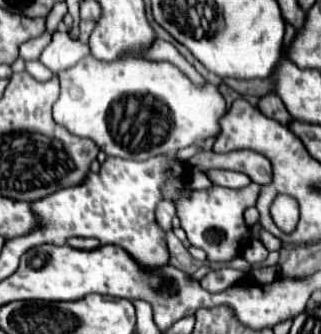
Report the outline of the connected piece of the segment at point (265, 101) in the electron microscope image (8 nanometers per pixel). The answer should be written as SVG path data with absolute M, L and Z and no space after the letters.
M267 94L267 96L263 96L263 98L259 100L259 110L261 110L265 116L269 116L269 118L285 124L285 126L289 126L289 122L293 122L293 116L285 110L285 104L281 102L281 98L279 98L277 94Z

